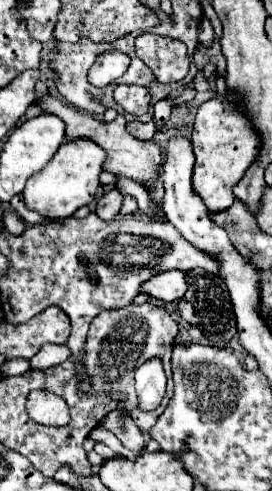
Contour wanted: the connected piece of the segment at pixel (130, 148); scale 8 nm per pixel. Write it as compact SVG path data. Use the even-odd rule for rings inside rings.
M47 96L39 106L49 114L57 114L67 124L67 138L69 140L85 136L85 138L93 138L93 142L101 144L101 148L105 148L109 154L109 158L105 160L107 172L113 172L115 176L127 176L143 186L149 186L159 178L159 168L161 168L161 162L165 160L165 152L161 152L161 146L155 140L141 142L141 140L133 138L125 128L127 120L123 116L117 116L113 122L103 122L103 120L93 118L91 114L85 114L85 112L79 112L71 106L65 106L59 98L53 98L53 96Z

